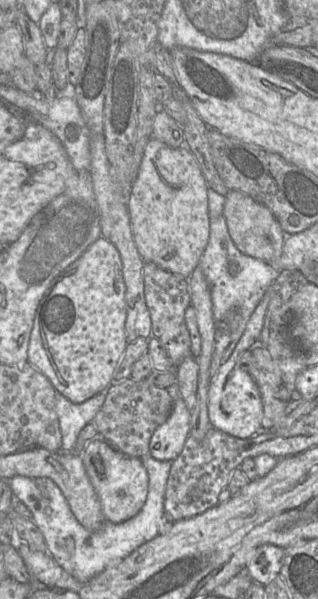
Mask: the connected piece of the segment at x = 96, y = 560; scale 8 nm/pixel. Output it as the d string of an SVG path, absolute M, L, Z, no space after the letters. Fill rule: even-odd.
M151 455L143 456L140 459L148 473L148 494L138 514L122 523L112 523L106 520L101 528L91 533L88 538L89 545L80 542L79 546L76 546L69 537L67 550L59 552L62 558L67 559L59 559L56 556L55 561L76 580L89 581L106 569L117 565L138 547L159 535L159 521L165 513L164 496L172 461L161 461L154 459Z

